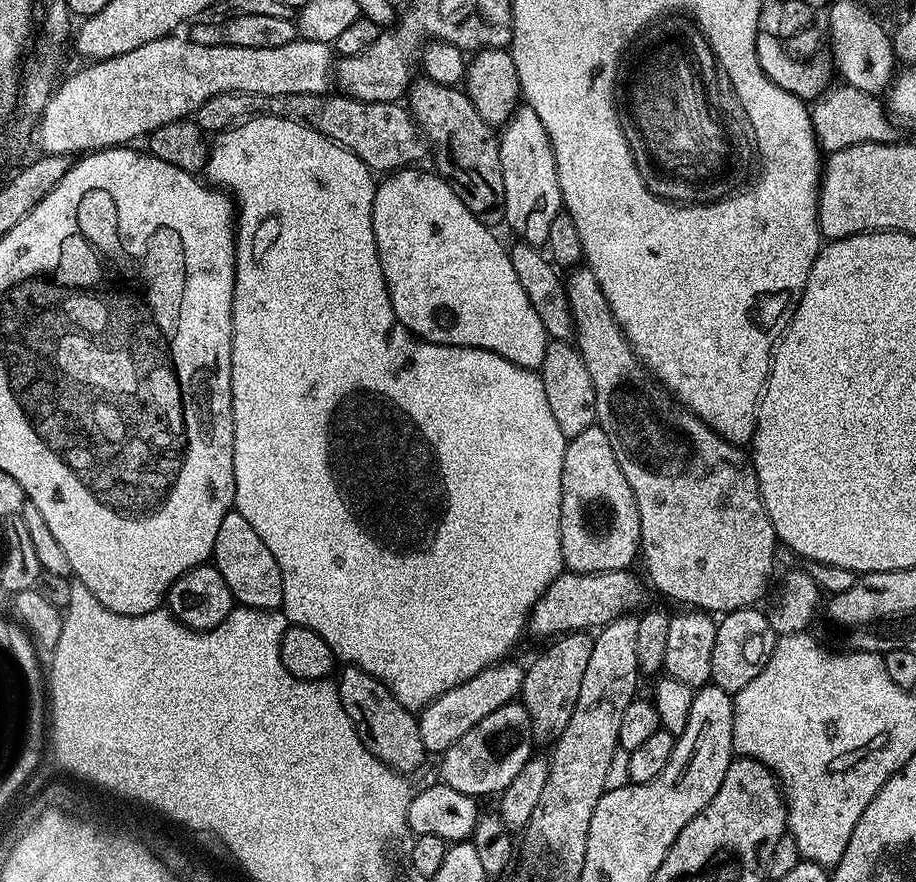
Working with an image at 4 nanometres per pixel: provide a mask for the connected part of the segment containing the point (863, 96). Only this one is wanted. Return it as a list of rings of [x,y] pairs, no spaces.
[[[841,83],[840,88],[829,87],[810,108],[812,128],[815,130],[817,143],[828,154],[838,150],[846,150],[846,146],[859,144],[890,144],[897,139],[897,125],[880,104],[875,95],[862,90],[854,90],[854,86]]]

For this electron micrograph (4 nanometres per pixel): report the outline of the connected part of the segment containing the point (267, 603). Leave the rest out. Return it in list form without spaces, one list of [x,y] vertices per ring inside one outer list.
[[[233,510],[222,518],[210,560],[220,571],[222,578],[226,578],[226,586],[230,586],[233,601],[237,605],[265,610],[276,610],[283,605],[284,591],[278,562],[274,562],[274,554],[270,554],[266,542],[258,538],[254,526],[250,526],[250,522],[246,522],[240,512]]]

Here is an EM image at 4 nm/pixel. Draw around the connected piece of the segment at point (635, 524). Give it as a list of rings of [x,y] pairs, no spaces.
[[[593,426],[582,430],[582,434],[571,437],[562,458],[562,554],[564,566],[569,572],[622,572],[631,569],[632,559],[640,552],[640,519],[638,502],[618,458],[610,438],[599,428]]]

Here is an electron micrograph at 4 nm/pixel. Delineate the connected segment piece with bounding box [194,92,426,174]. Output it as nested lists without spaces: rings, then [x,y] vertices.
[[[245,92],[214,94],[214,98],[206,98],[206,102],[198,106],[194,119],[204,133],[219,134],[257,114],[288,116],[291,120],[318,130],[318,134],[341,144],[343,148],[349,148],[376,174],[391,174],[401,168],[419,165],[424,152],[426,156],[424,133],[416,125],[416,117],[403,103],[366,102],[354,100],[347,94],[332,95],[263,96]]]

